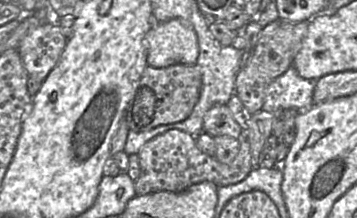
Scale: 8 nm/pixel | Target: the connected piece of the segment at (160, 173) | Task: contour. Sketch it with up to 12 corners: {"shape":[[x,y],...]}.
{"shape":[[170,129],[139,150],[135,193],[236,184],[253,169],[246,132],[229,164]]}

